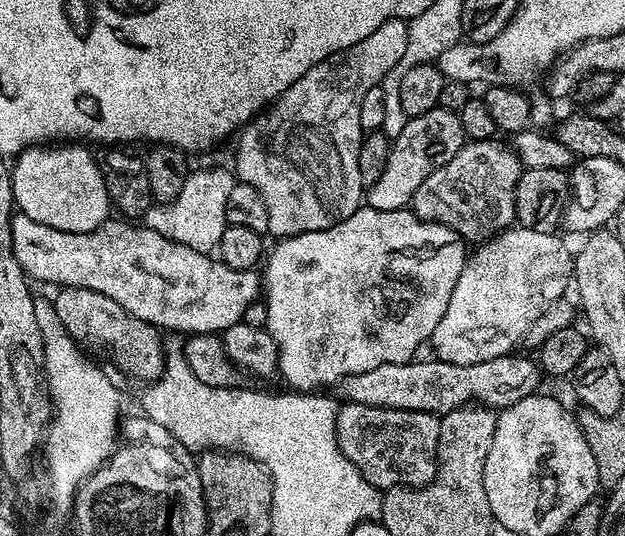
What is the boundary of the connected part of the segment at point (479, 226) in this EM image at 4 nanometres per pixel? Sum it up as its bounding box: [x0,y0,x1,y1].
[411,138,523,241]

